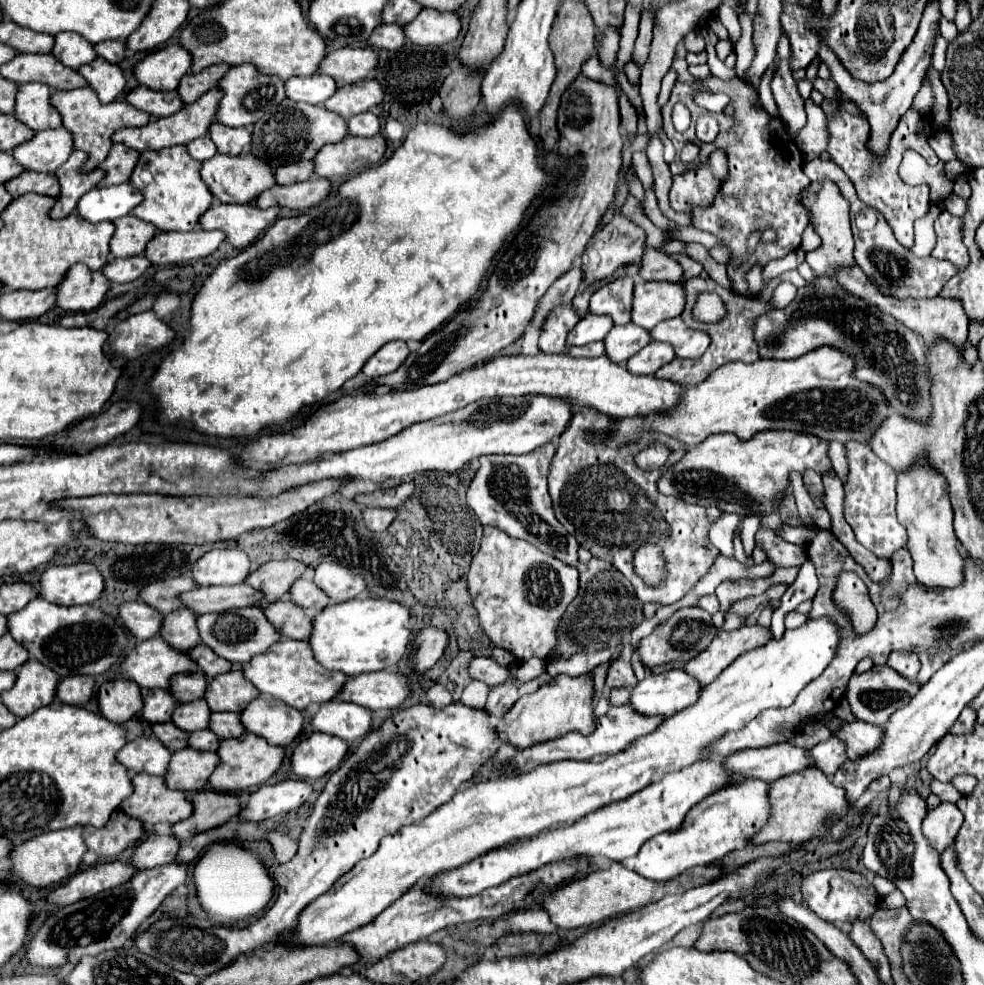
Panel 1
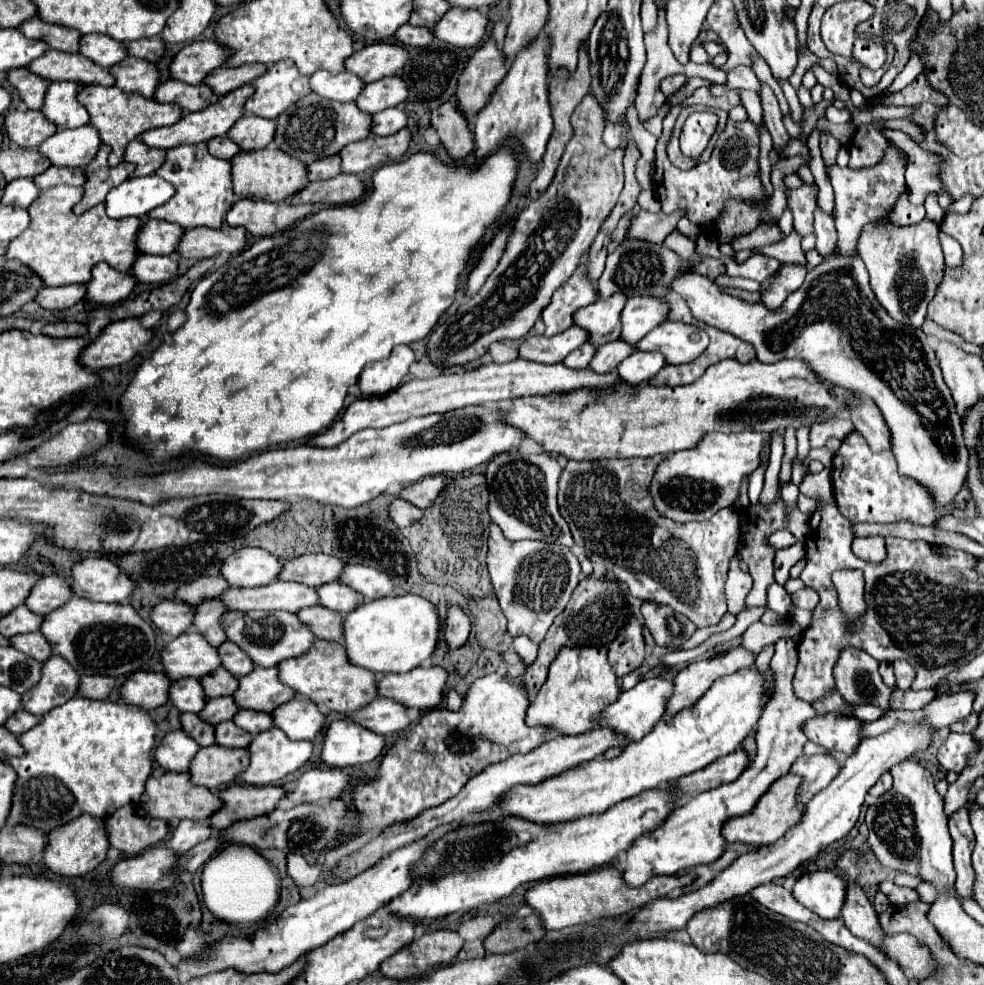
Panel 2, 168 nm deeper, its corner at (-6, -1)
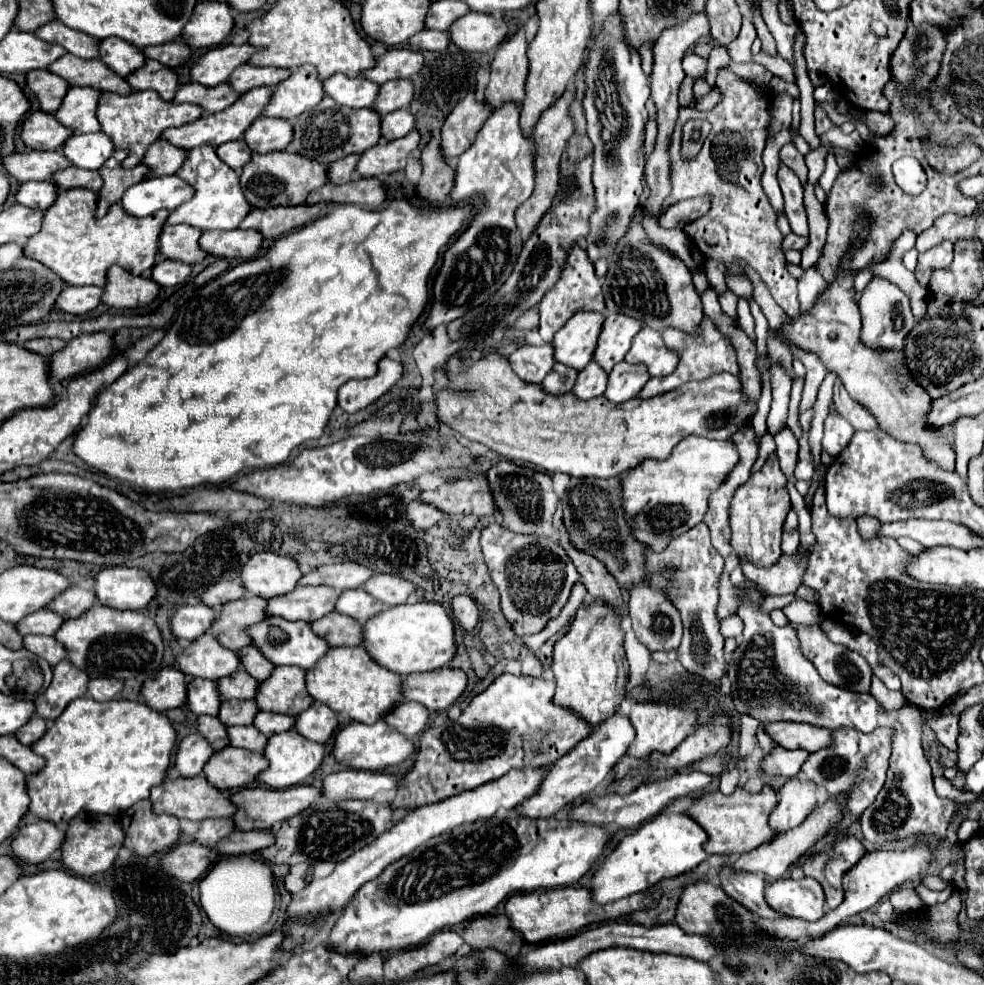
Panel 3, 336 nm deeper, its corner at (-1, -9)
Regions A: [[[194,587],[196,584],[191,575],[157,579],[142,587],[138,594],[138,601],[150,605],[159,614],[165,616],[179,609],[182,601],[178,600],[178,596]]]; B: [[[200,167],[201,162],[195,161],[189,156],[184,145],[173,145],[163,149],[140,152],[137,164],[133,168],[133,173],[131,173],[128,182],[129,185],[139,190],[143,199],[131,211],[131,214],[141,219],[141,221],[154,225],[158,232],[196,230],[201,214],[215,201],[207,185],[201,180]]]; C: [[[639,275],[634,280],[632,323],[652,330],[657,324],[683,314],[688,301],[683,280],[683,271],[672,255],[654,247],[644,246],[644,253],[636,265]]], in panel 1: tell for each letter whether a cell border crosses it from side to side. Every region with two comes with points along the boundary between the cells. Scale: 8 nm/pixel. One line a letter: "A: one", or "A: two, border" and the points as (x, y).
A: one
B: one
C: two, border (638, 278), (645, 280), (679, 280), (683, 282)

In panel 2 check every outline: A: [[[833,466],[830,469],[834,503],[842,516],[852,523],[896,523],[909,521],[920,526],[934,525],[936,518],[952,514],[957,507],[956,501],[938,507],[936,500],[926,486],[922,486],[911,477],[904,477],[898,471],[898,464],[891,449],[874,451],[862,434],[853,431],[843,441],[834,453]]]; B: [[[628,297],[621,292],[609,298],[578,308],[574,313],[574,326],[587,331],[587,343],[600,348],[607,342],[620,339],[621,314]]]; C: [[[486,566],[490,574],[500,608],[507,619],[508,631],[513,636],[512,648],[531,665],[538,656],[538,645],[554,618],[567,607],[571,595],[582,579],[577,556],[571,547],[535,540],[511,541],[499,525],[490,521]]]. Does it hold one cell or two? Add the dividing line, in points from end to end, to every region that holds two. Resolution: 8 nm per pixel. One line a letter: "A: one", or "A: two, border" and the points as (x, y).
A: one
B: one
C: two, border (514, 639), (524, 634), (538, 644)

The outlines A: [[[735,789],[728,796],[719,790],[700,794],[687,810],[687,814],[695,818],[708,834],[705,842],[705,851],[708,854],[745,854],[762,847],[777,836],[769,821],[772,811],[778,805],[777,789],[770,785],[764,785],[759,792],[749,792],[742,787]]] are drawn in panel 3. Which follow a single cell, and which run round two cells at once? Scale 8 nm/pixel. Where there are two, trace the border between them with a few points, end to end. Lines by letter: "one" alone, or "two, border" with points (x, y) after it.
A: one

